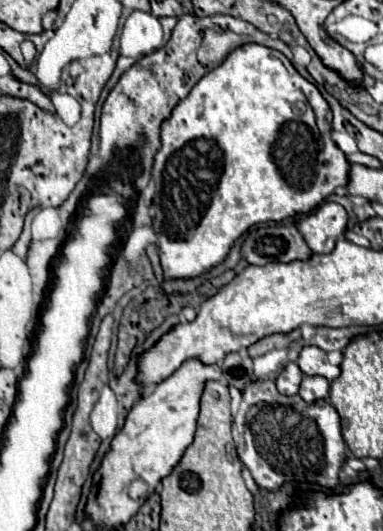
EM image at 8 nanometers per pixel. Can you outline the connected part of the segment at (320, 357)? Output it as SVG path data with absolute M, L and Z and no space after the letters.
M304 347L298 357L298 367L308 377L326 377L328 381L334 381L340 375L340 367L328 363L328 355L320 347Z

